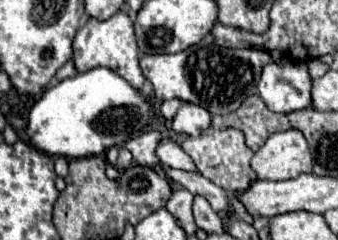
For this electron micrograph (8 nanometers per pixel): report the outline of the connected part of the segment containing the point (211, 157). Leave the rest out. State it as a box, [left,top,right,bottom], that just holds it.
[182,129,258,193]

